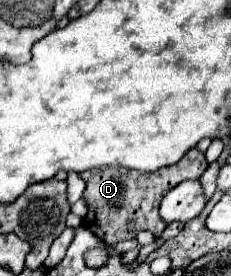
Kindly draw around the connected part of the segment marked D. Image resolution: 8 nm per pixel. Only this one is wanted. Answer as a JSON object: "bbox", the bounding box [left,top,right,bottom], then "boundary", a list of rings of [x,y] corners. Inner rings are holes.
{"bbox":[79,149,207,245],"boundary":[[[191,149],[183,155],[183,159],[171,167],[161,169],[159,173],[139,173],[125,167],[99,167],[79,173],[79,177],[87,183],[83,201],[89,207],[89,213],[83,219],[83,225],[103,239],[107,245],[115,245],[125,239],[137,237],[139,231],[151,231],[155,237],[163,233],[167,227],[159,219],[159,203],[167,191],[187,179],[197,179],[207,169],[205,155],[197,149]]]}

